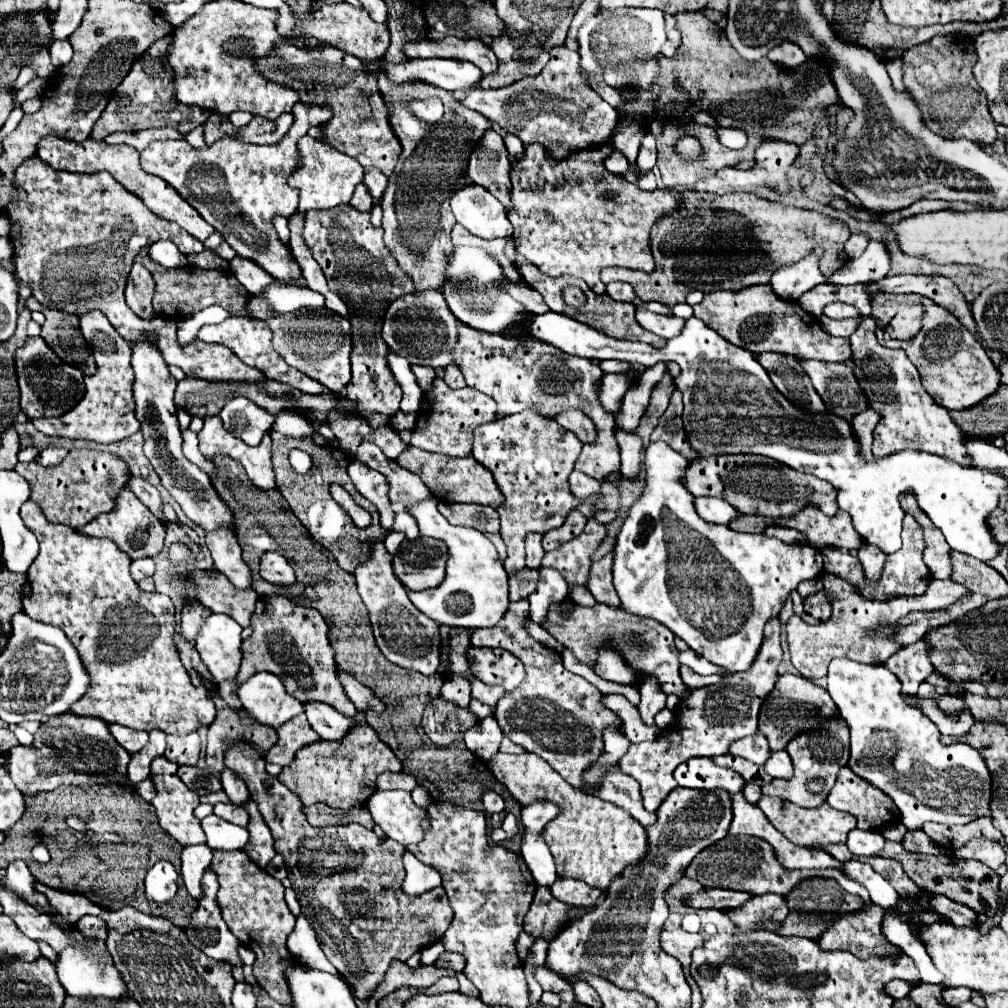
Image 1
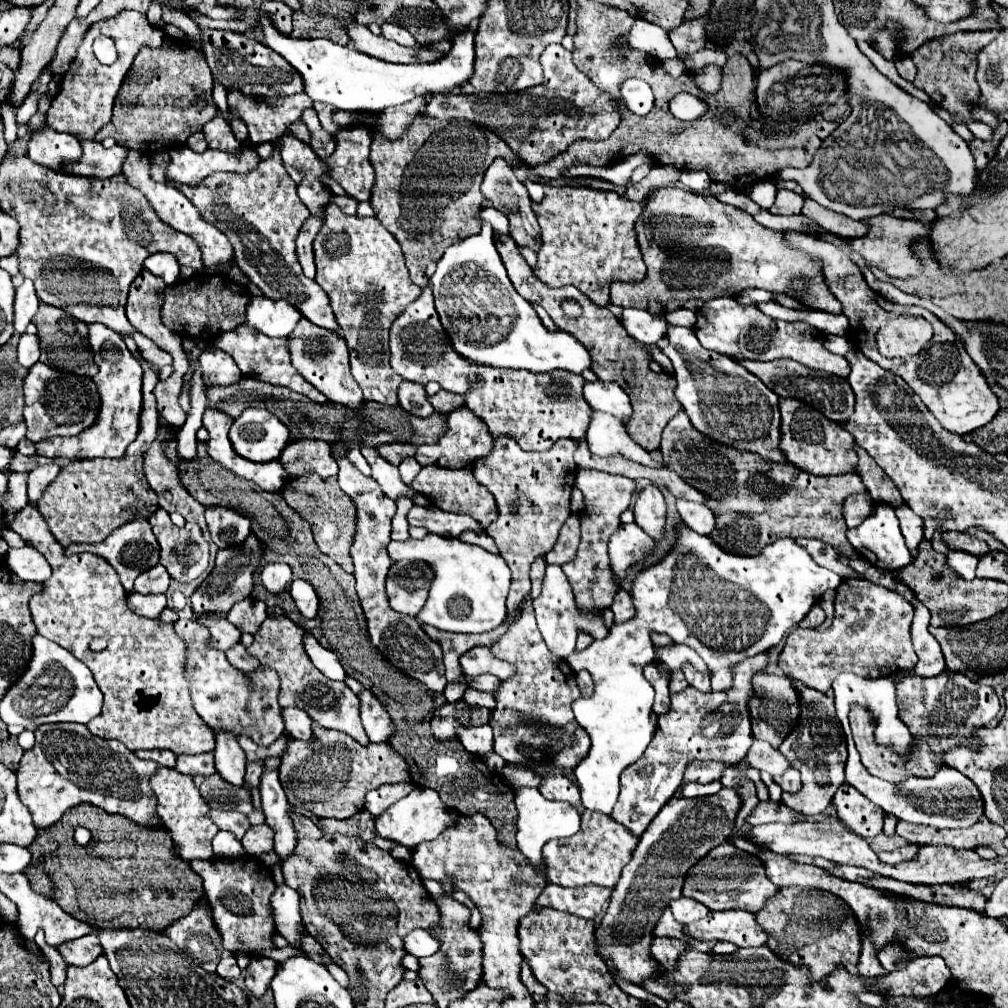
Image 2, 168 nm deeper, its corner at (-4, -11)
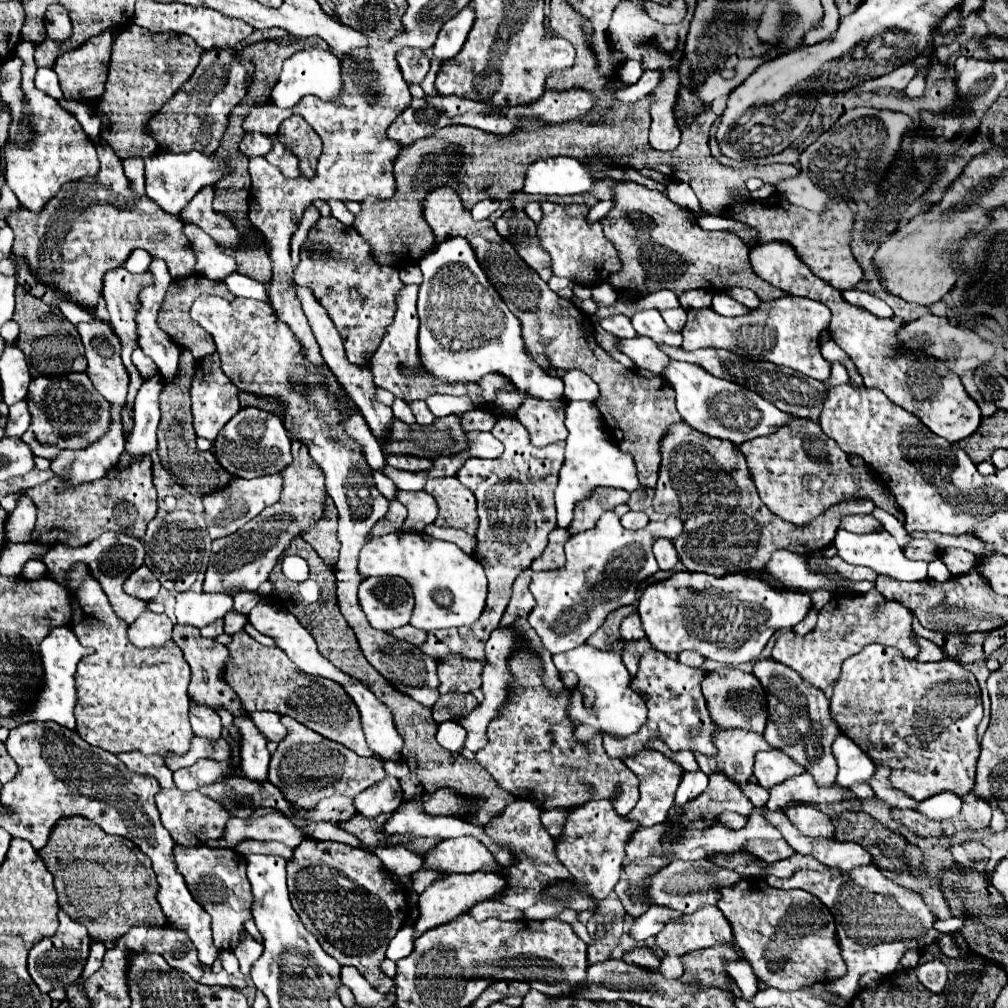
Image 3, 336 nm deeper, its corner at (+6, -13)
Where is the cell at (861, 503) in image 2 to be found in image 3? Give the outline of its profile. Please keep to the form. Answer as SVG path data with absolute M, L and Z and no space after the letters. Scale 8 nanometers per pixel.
M848 515L842 519L840 529L850 533L874 533L882 529L882 523L872 515Z

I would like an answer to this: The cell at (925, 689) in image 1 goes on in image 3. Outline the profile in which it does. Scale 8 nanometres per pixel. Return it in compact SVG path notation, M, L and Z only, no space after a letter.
M878 643L866 645L842 665L842 675L836 681L830 701L840 731L866 755L878 757L876 761L884 761L892 767L890 783L896 789L902 789L918 801L942 791L956 793L958 797L972 793L976 761L980 757L976 727L982 721L982 697L974 673L964 669L958 661L942 659L938 663L920 663L916 659L906 659L894 647Z

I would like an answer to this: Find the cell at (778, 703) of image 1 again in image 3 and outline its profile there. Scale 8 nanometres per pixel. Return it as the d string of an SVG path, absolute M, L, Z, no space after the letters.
M722 667L716 671L708 671L702 681L702 693L710 711L710 717L720 727L740 727L746 731L764 733L766 723L766 707L764 707L764 689L758 679L750 673L744 673L734 667Z

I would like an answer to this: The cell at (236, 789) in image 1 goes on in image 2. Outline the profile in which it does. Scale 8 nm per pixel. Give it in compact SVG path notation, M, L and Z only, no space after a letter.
M216 737L216 749L212 753L216 759L216 771L220 773L220 777L234 787L242 787L246 757L236 737Z

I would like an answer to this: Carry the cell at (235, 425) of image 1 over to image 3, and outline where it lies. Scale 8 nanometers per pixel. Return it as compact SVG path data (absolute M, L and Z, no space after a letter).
M242 407L216 437L214 455L218 463L234 477L254 479L284 471L292 463L290 443L292 439L288 437L282 419L278 415L262 411L258 407Z

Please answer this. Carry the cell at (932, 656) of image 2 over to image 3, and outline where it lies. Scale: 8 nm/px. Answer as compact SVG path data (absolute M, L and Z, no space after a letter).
M916 637L916 643L920 647L920 653L918 653L918 659L920 661L940 661L940 659L946 657L944 651L938 645L934 645L932 641L928 641L928 639Z

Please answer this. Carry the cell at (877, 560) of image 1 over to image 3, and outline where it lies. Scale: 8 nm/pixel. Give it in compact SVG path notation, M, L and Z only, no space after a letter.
M872 589L870 593L866 595L856 595L856 599L844 599L844 595L836 595L822 611L820 611L820 617L818 617L818 623L814 627L814 631L810 631L808 635L800 637L796 635L794 631L786 631L782 633L778 639L776 639L774 649L772 649L772 659L792 667L794 671L798 671L808 683L820 687L820 689L826 689L830 683L834 683L840 675L840 669L842 669L842 663L850 657L850 655L856 655L860 649L864 649L866 645L870 643L882 643L882 645L890 645L890 647L896 647L900 649L906 657L914 659L918 655L918 645L912 641L912 613L902 607L900 603L894 603L894 601L886 601L876 589Z

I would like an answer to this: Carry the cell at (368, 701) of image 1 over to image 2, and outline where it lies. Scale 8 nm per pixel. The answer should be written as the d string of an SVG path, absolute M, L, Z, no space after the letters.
M308 633L306 637L306 653L312 659L312 663L332 681L346 681L346 671L342 669L340 661L336 659L334 653L330 653L328 649L324 649L314 635Z

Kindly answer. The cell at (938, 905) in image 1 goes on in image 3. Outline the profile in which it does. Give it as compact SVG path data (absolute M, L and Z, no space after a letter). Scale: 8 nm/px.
M750 839L744 843L742 851L766 861L766 863L774 863L780 861L784 857L790 857L794 853L794 849L784 841L762 841L762 839Z

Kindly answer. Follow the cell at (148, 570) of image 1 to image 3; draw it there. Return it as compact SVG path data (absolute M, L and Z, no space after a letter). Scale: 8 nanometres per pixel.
M146 565L136 569L124 583L124 593L130 597L138 597L142 601L154 599L158 591L160 591L160 583Z

